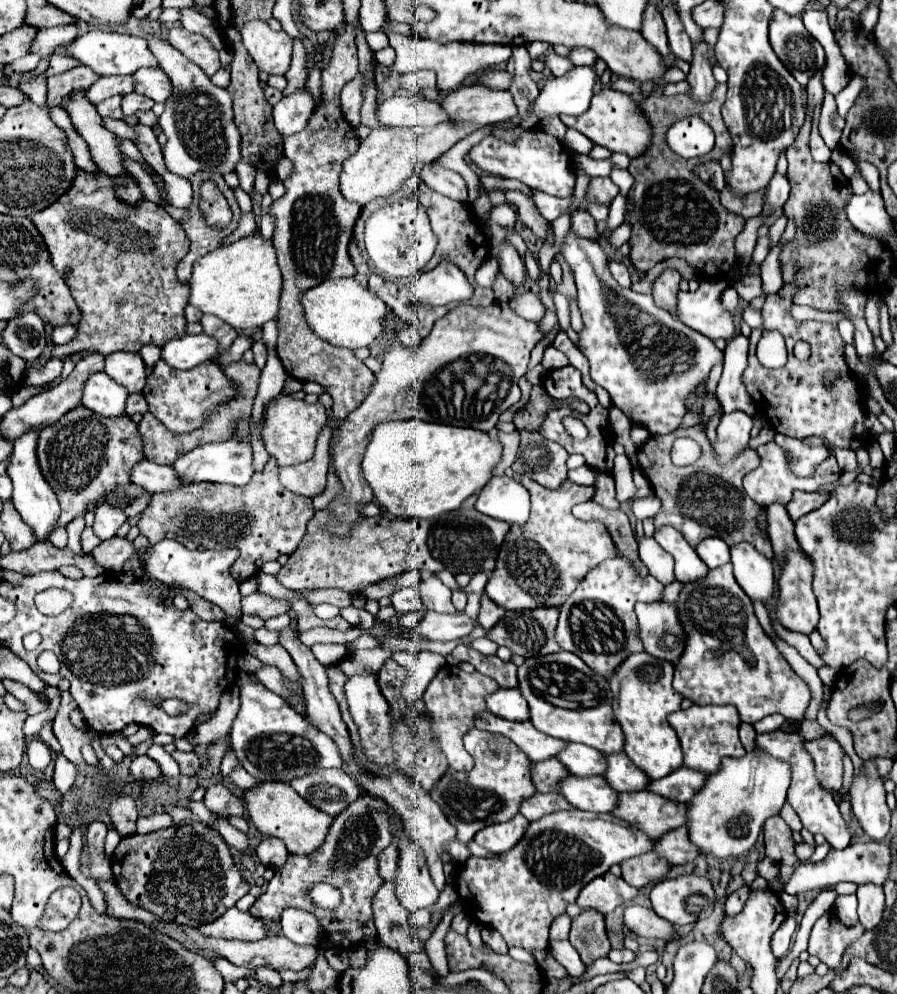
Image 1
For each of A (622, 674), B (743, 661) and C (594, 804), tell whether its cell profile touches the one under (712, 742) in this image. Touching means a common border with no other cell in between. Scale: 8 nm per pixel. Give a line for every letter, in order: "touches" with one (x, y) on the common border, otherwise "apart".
A: touches (676, 734)
B: touches (721, 705)
C: apart

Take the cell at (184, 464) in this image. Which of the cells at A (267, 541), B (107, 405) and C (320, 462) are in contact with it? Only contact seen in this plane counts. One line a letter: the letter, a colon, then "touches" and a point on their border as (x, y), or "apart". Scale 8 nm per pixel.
A: touches (226, 483)
B: apart
C: apart

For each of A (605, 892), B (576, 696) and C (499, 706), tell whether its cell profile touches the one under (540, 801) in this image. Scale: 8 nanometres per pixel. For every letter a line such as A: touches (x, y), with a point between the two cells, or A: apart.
A: apart
B: apart
C: apart

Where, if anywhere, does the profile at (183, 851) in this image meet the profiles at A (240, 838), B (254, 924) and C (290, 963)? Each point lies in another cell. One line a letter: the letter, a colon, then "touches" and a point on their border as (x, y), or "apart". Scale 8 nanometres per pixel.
A: touches (221, 836)
B: touches (216, 917)
C: touches (184, 924)

